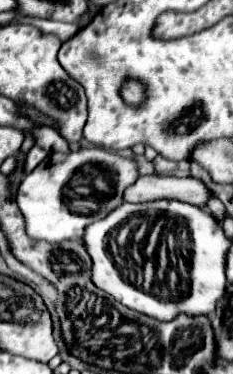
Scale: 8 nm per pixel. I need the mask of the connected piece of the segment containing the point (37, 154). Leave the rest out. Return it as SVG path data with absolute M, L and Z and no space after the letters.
M35 145L29 153L27 153L27 163L25 163L25 173L29 171L29 169L35 169L35 165L39 163L39 161L43 161L43 157L47 155L47 151L43 151L39 145Z

